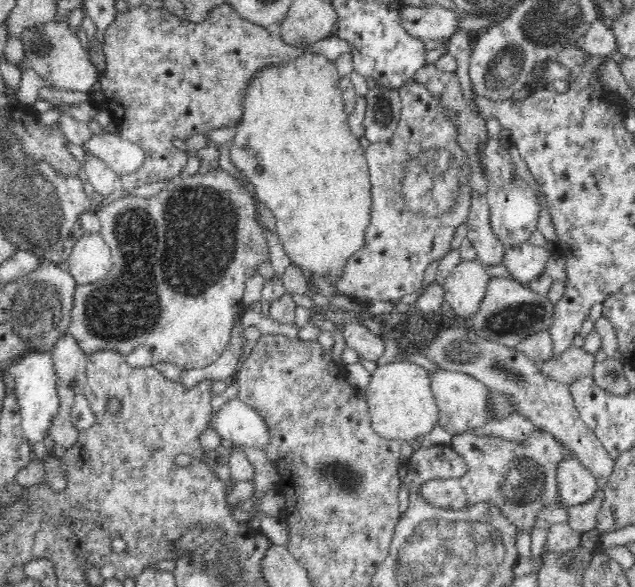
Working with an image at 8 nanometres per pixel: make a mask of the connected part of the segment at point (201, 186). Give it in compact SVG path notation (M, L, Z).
M218 167L209 169L205 174L194 172L191 176L177 176L167 187L148 198L125 194L104 205L97 213L100 221L99 234L110 247L113 267L103 279L88 287L76 286L75 293L72 294L71 321L68 322L68 331L78 341L80 348L86 354L109 349L124 356L129 355L135 347L145 347L151 352L155 363L169 361L169 363L177 363L183 369L201 369L201 367L215 363L225 351L225 347L229 345L233 323L236 322L239 315L244 315L244 310L247 308L242 302L247 279L257 275L258 266L270 259L267 240L255 217L254 201L253 195L241 186L239 180Z

